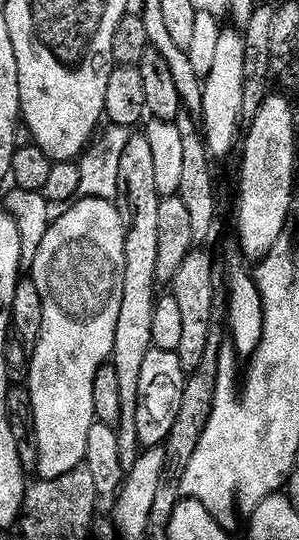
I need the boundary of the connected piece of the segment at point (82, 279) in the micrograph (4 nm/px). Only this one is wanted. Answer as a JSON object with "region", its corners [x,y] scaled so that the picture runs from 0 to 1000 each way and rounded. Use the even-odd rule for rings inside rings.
{"region":[[[278,367],[247,370],[197,404],[171,409],[164,426],[144,439],[144,450],[130,456],[127,472],[117,474],[114,494],[104,504],[104,517],[117,531],[130,531],[137,561],[137,619],[124,624],[124,641],[107,641],[104,667],[97,672],[97,694],[90,700],[90,719],[104,731],[110,748],[110,794],[124,802],[124,822],[117,837],[124,841],[120,881],[134,889],[197,887],[197,880],[224,880],[224,872],[274,867],[291,835],[291,798],[311,789],[318,778],[318,735],[311,717],[318,694],[331,680],[355,674],[375,663],[385,643],[385,598],[398,598],[398,561],[411,561],[411,502],[418,500],[418,422],[405,393],[395,391],[378,372],[351,372],[341,367]]]}

